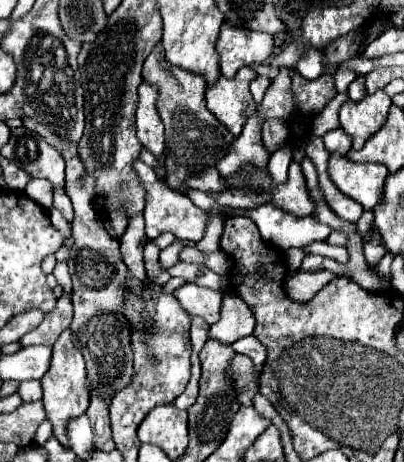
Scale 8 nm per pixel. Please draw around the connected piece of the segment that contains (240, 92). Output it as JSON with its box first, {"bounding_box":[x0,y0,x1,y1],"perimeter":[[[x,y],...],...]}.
{"bounding_box":[205,67,257,137],"perimeter":[[[241,67],[233,79],[219,77],[219,81],[207,89],[205,99],[209,111],[237,137],[249,115],[257,111],[257,103],[249,93],[249,83],[257,75],[249,67]]]}

